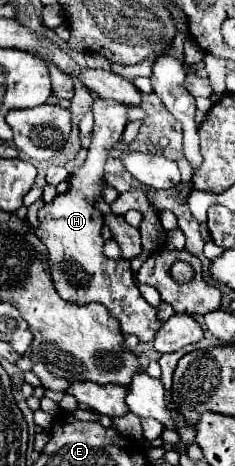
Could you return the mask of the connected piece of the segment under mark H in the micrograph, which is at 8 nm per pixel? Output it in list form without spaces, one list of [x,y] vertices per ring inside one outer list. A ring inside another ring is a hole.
[[[108,99],[94,101],[94,133],[88,147],[88,157],[84,165],[70,175],[70,189],[56,195],[54,203],[44,205],[38,211],[42,227],[36,229],[36,235],[48,247],[50,273],[64,301],[76,305],[102,303],[108,307],[110,315],[120,321],[122,333],[134,333],[140,337],[140,341],[154,341],[156,331],[162,327],[162,321],[156,317],[158,309],[148,305],[148,301],[140,295],[132,277],[130,263],[114,261],[104,255],[106,241],[102,237],[102,213],[92,207],[92,201],[100,197],[100,191],[104,187],[104,163],[108,149],[112,147],[112,143],[120,141],[128,123],[128,111],[130,107],[122,107],[122,103],[110,103]]]

